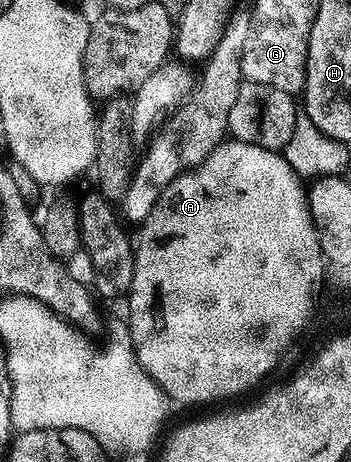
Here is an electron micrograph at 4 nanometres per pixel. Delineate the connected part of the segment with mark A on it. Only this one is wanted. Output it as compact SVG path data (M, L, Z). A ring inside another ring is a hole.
M230 137L221 143L217 143L215 147L207 153L206 158L198 164L197 167L183 171L181 175L171 181L167 187L162 190L162 195L154 202L152 213L148 213L148 217L140 224L142 231L136 235L136 246L134 248L134 276L132 277L132 285L128 292L128 300L130 299L130 323L128 322L128 334L130 342L134 345L134 356L140 361L140 365L144 368L153 379L158 383L158 386L166 392L170 399L204 399L215 396L216 393L224 393L232 391L232 383L250 383L250 375L258 375L258 367L266 367L268 361L273 361L274 354L282 349L282 333L286 331L286 327L290 325L290 321L294 317L304 317L306 315L306 287L314 287L314 279L316 277L316 244L314 243L314 232L317 227L314 226L314 221L310 217L310 208L308 206L308 195L304 190L303 180L287 161L285 154L270 151L267 147L261 147L255 143L245 143L239 139Z

